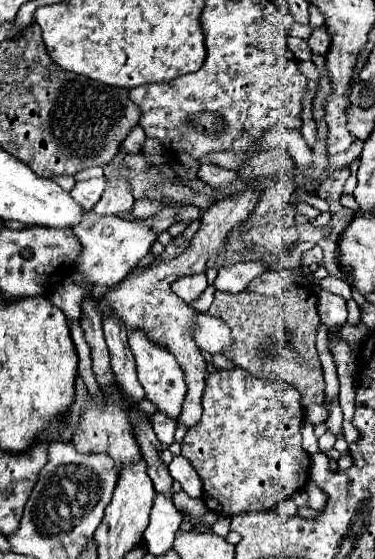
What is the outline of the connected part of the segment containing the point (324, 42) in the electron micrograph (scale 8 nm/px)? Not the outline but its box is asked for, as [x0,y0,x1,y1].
[308,24,332,54]

